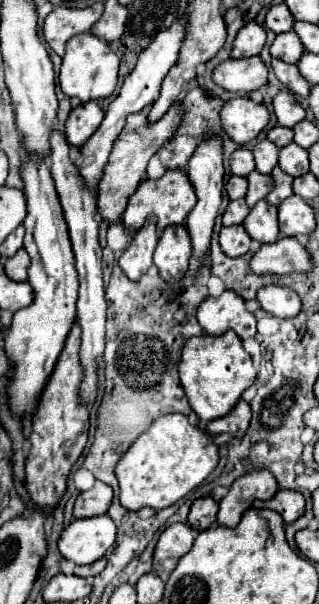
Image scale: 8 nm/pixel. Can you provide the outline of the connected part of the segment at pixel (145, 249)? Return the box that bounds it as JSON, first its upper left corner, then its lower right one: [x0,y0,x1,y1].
[118,216,158,280]

